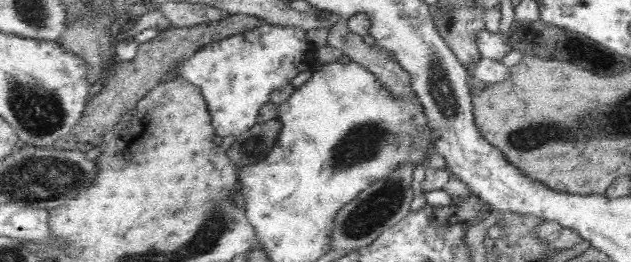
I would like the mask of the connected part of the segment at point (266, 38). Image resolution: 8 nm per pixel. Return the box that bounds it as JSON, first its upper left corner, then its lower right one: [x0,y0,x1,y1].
[178,23,318,138]

